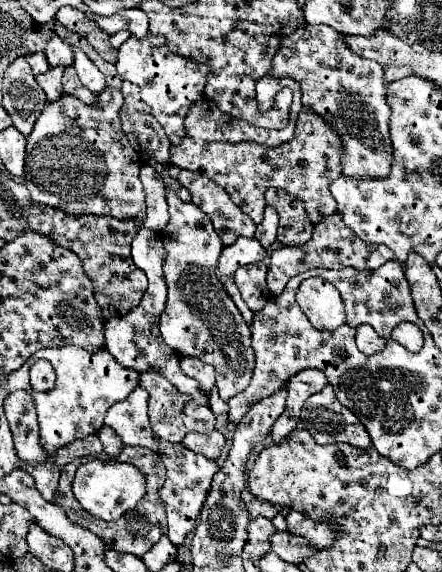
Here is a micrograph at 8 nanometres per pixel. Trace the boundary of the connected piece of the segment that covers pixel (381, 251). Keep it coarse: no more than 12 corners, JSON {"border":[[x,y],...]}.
{"border":[[335,212],[299,248],[271,252],[267,286],[279,296],[311,268],[375,270],[393,260]]}

